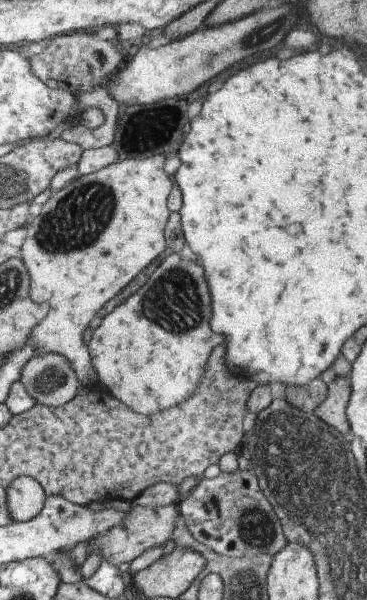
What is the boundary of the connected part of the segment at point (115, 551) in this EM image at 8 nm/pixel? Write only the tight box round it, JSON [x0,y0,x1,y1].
[64,504,177,570]

